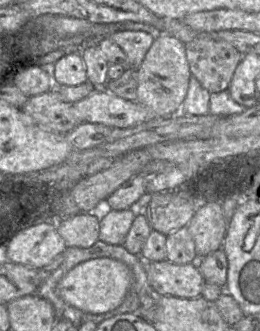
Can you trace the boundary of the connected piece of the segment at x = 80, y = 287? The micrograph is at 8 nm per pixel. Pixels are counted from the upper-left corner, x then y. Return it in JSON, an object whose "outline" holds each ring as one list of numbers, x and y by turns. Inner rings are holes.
{"outline":[[96,258,72,268,59,281,58,295,69,305,84,313,103,314,117,308,132,285,132,273,121,261,111,258]]}

